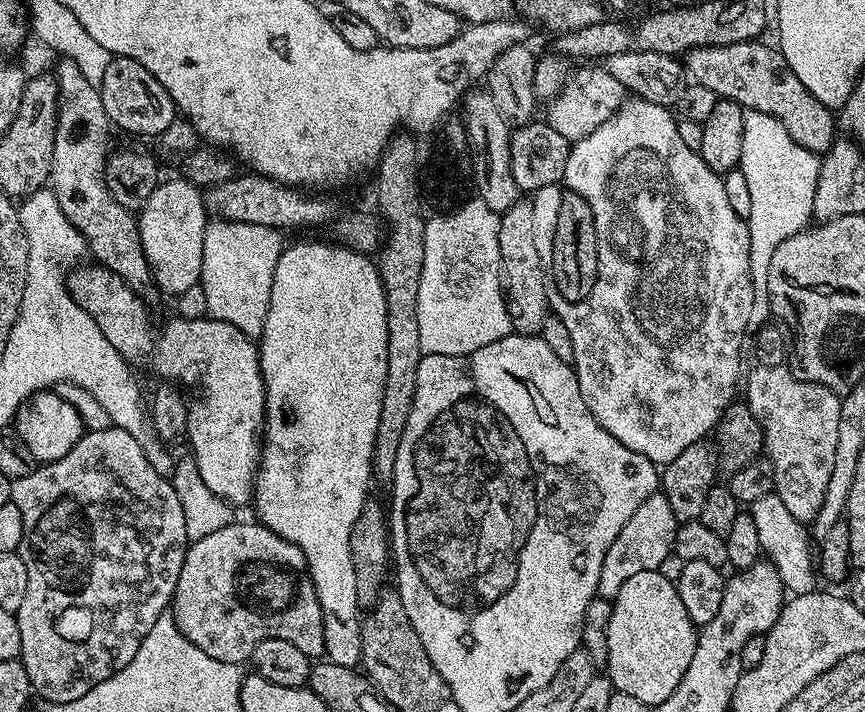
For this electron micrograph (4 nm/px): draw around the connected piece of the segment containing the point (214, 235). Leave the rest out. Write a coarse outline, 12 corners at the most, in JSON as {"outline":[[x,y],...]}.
{"outline":[[213,219],[208,316],[259,338],[286,247],[275,228]]}

